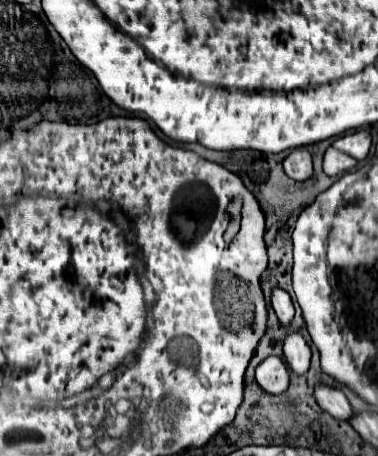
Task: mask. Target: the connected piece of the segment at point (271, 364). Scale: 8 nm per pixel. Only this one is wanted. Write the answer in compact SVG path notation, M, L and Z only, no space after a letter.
M269 356L255 370L257 384L269 394L283 394L289 386L289 372L279 356Z

